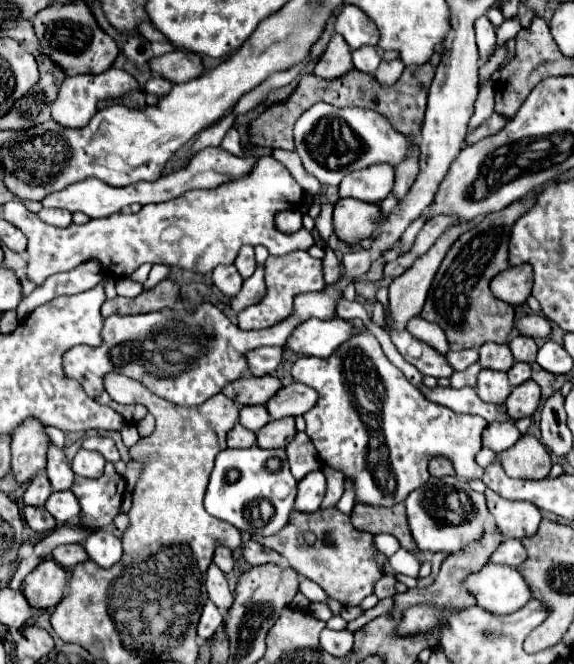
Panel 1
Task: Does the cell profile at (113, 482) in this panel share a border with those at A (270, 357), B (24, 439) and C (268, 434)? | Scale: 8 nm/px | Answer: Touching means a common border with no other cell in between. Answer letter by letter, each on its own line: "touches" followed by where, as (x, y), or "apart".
A: apart
B: apart
C: apart

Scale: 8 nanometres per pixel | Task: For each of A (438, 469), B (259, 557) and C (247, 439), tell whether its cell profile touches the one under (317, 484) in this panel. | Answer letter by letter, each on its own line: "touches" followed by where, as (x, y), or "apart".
A: apart
B: apart
C: apart

